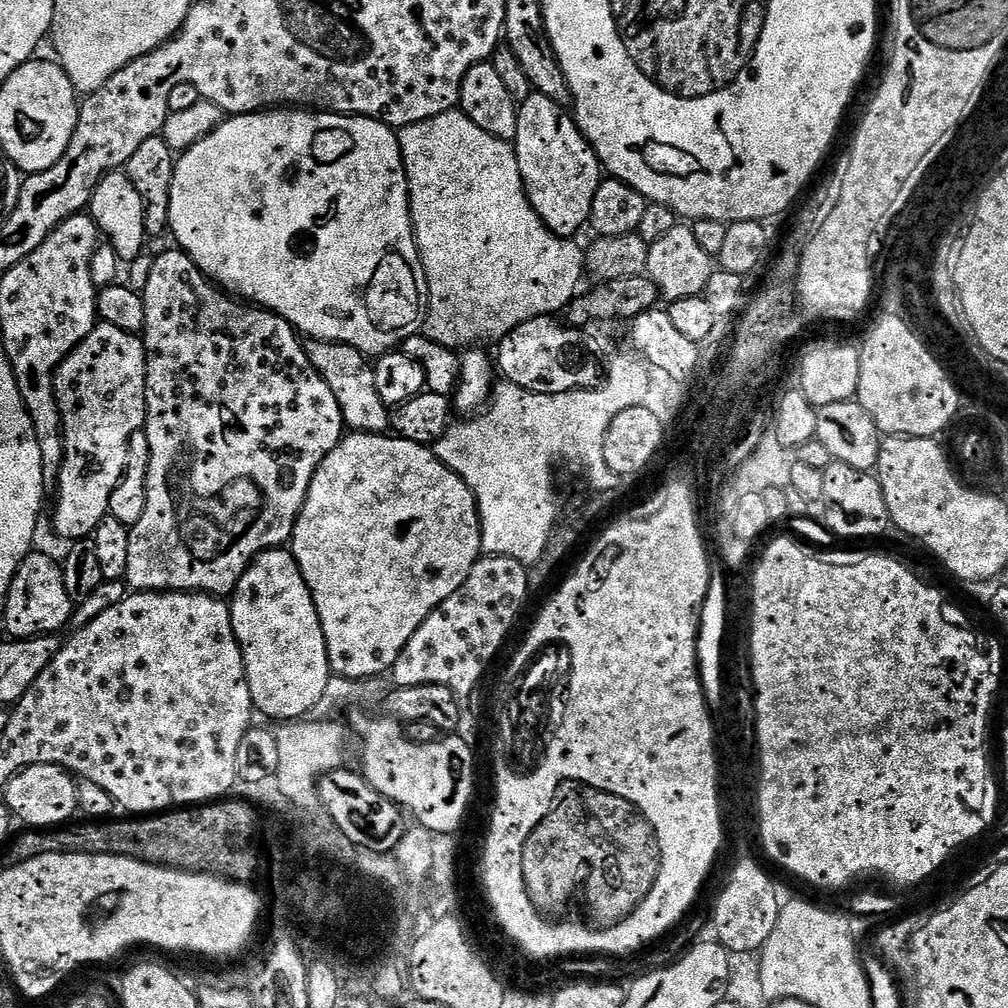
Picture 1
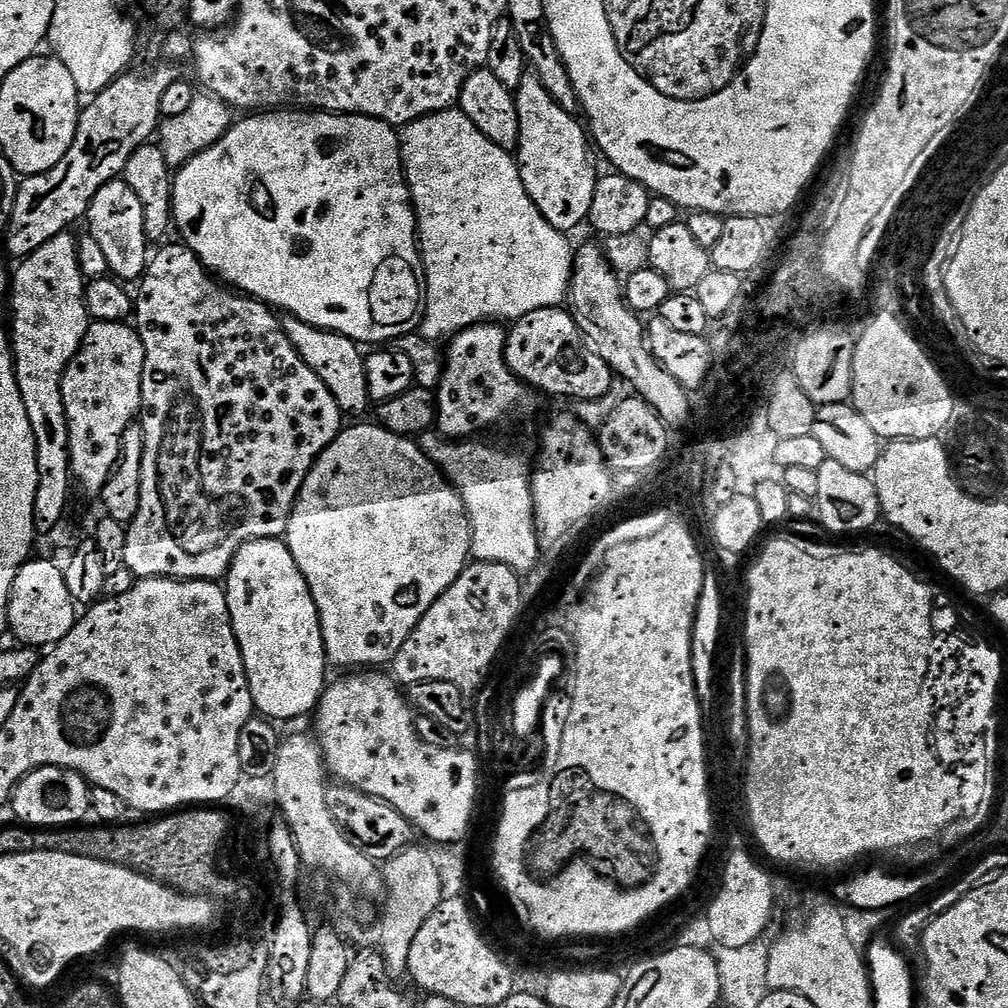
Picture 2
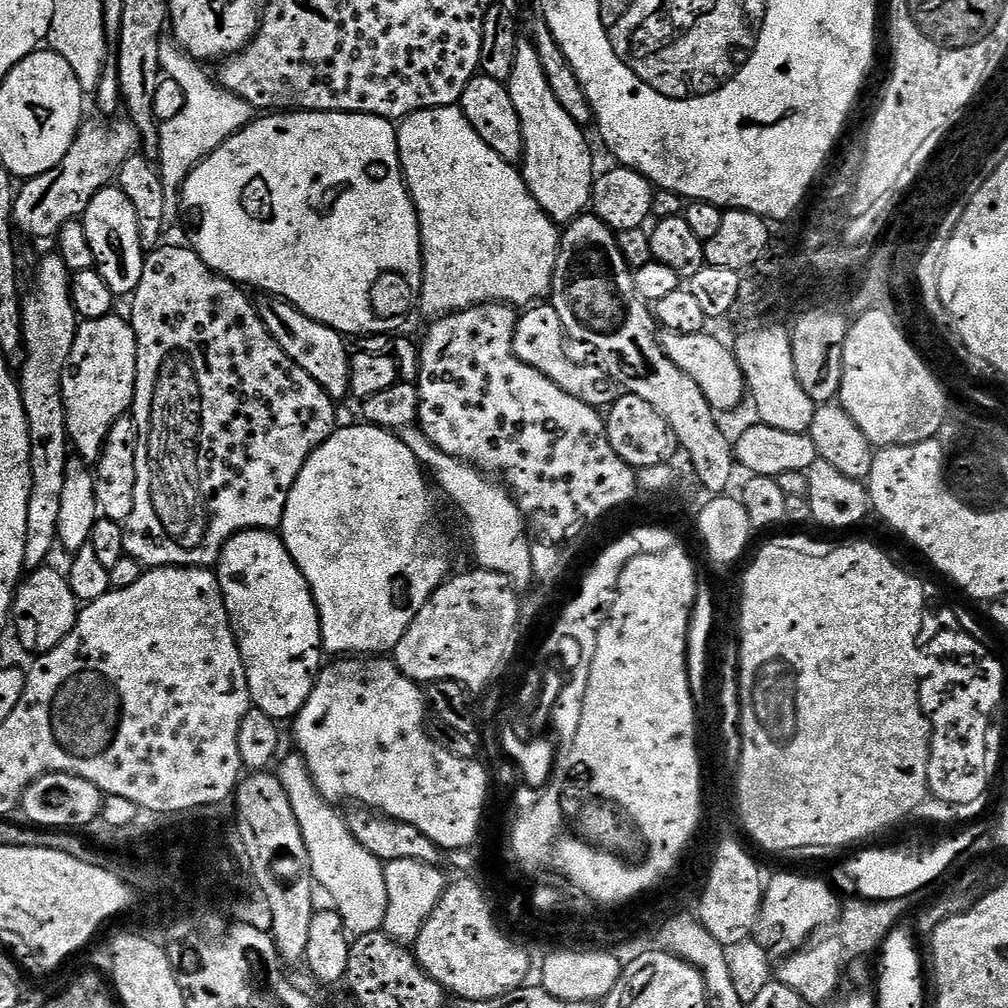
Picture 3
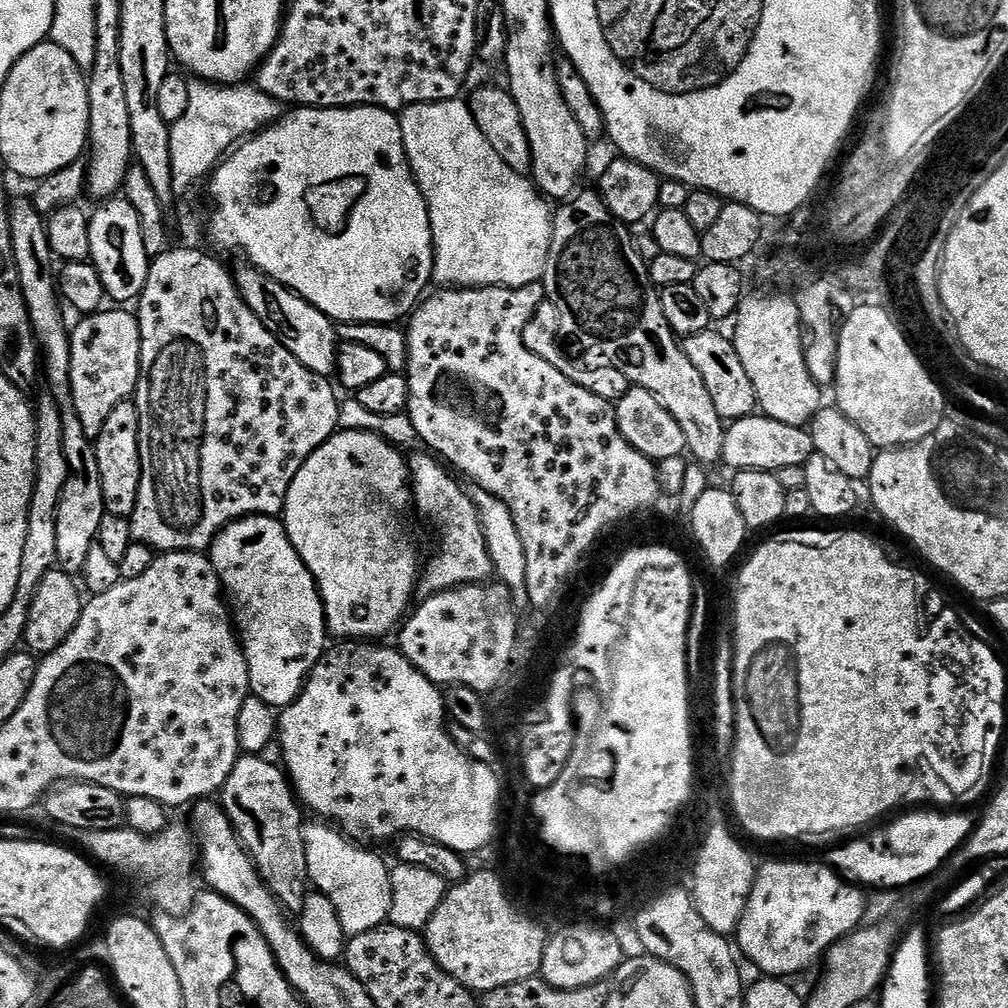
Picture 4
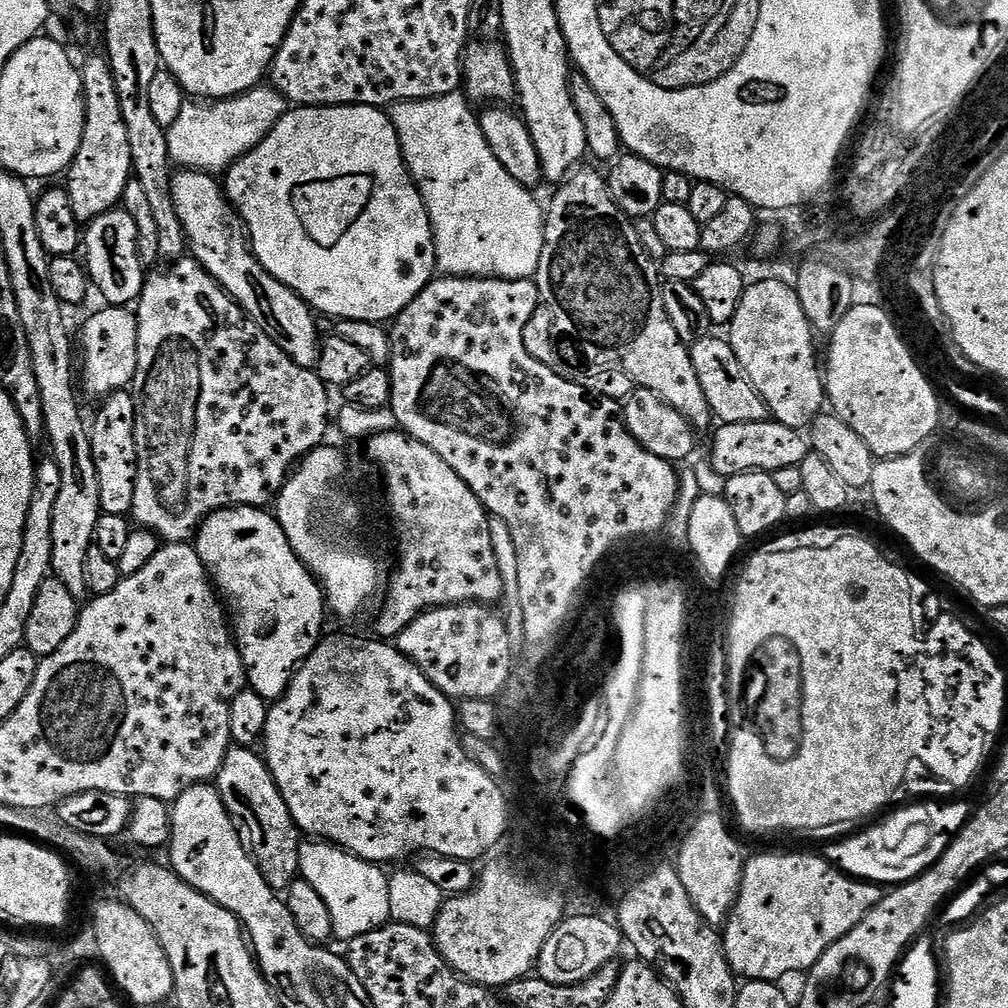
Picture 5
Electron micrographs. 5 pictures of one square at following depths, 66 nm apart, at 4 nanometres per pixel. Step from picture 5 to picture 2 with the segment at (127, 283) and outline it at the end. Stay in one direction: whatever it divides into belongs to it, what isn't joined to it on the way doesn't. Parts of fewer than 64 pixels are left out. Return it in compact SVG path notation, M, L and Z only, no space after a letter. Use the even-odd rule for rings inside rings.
M123 178L111 180L109 184L102 186L102 190L98 190L98 194L94 194L92 204L88 208L87 224L87 231L106 256L109 273L121 282L139 281L144 275L146 261L150 256L150 236L144 231L142 202L138 202L138 194L130 190Z

